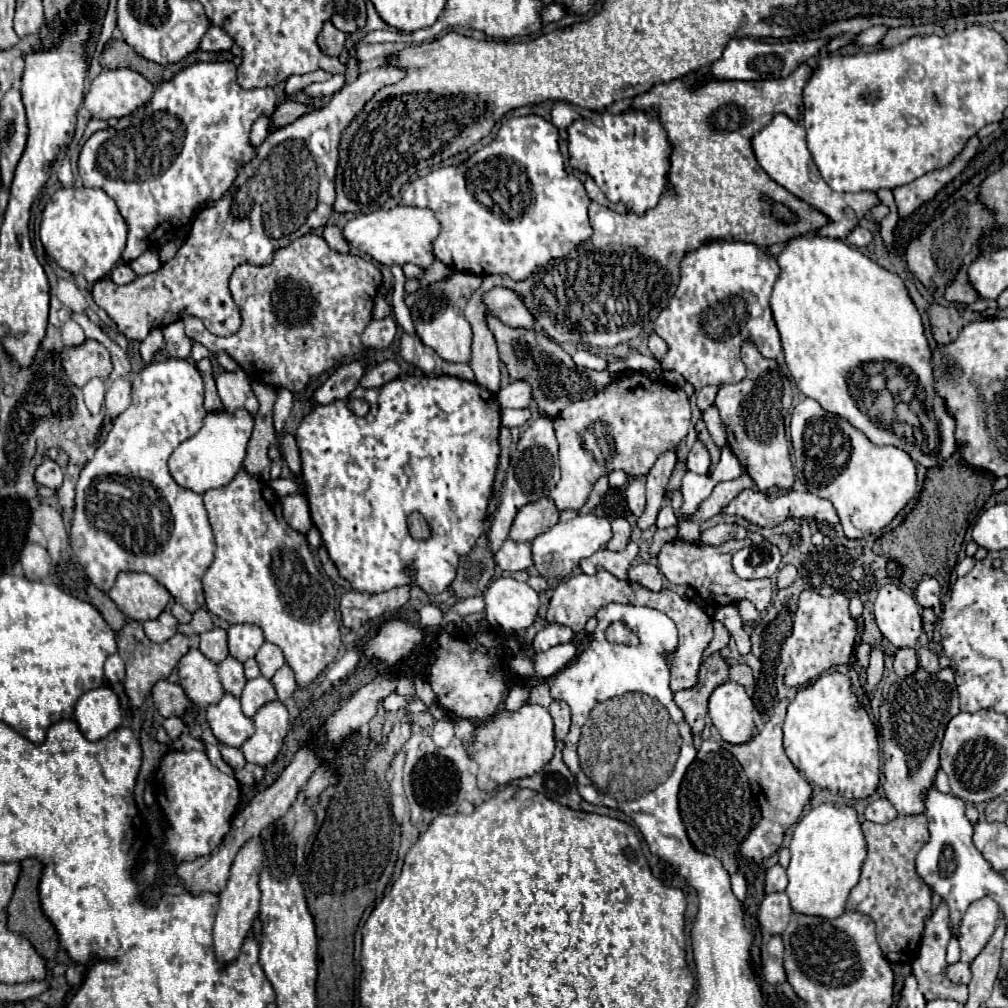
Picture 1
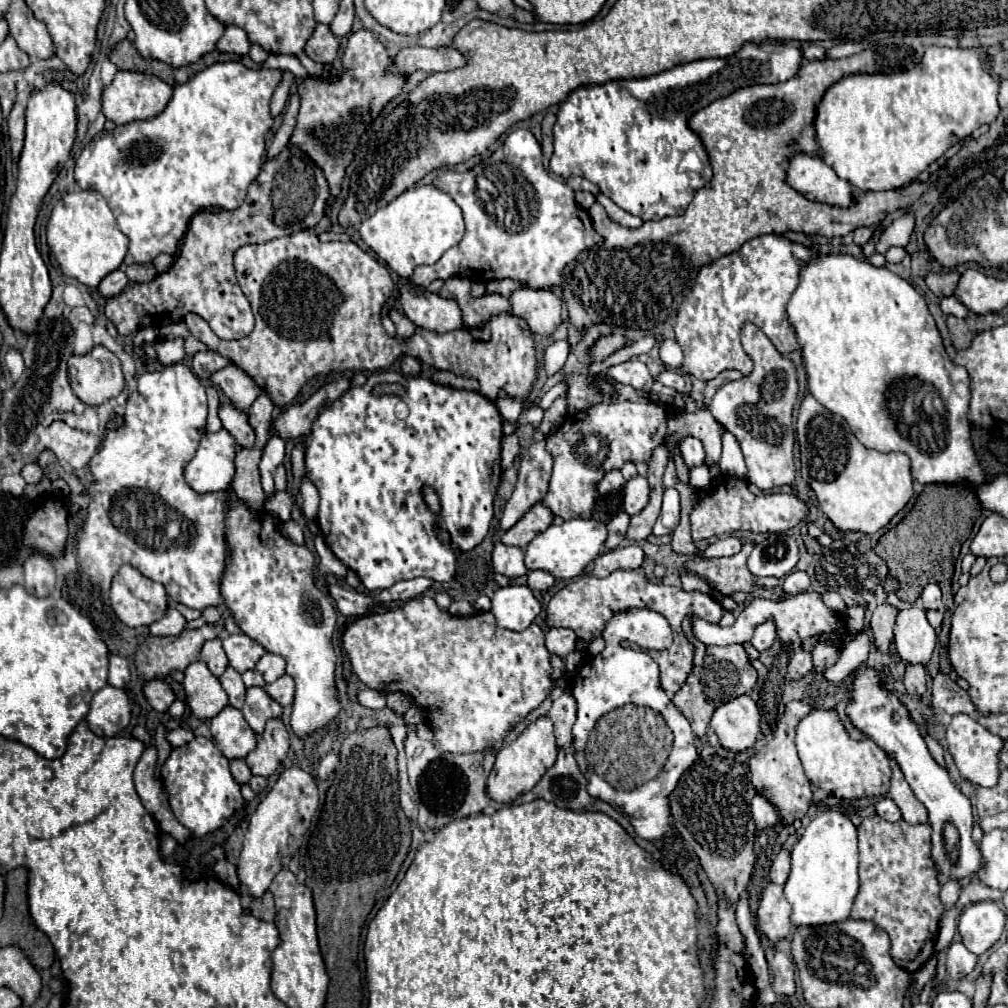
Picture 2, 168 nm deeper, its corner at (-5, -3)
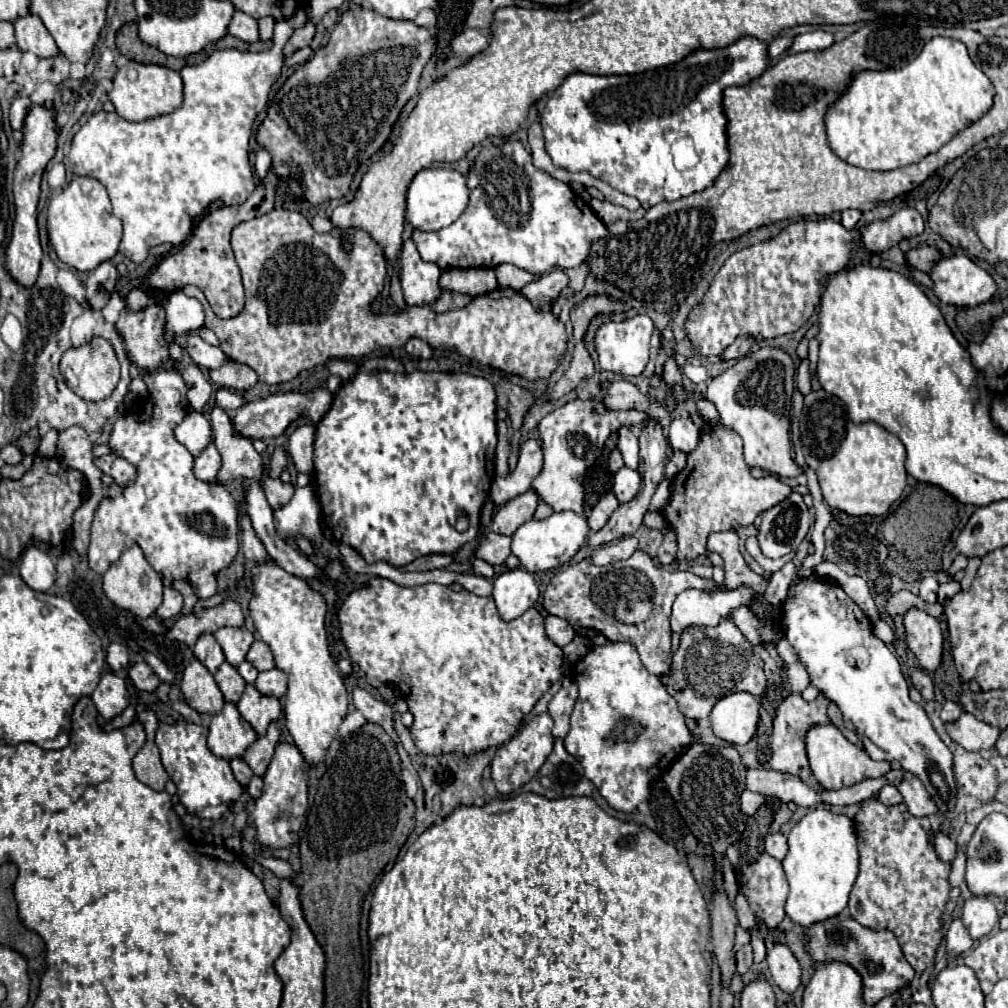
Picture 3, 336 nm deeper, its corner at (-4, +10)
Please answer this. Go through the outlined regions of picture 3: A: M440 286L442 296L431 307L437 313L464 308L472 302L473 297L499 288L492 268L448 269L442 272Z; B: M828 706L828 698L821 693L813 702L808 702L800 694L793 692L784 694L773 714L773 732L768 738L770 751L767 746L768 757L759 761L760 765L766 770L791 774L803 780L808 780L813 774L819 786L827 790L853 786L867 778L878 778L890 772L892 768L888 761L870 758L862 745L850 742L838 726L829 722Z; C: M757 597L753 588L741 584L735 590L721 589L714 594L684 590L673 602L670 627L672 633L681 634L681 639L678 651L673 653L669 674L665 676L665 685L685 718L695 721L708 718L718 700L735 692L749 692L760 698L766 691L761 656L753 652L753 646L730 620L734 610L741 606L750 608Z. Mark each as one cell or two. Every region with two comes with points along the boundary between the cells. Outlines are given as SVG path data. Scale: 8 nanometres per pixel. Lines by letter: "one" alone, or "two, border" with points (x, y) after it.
A: two, border (443, 290), (446, 288), (460, 291), (472, 297)
B: two, border (828, 721), (813, 723), (803, 735), (805, 754), (811, 773)
C: two, border (729, 619), (724, 619), (714, 626), (692, 625), (681, 635)

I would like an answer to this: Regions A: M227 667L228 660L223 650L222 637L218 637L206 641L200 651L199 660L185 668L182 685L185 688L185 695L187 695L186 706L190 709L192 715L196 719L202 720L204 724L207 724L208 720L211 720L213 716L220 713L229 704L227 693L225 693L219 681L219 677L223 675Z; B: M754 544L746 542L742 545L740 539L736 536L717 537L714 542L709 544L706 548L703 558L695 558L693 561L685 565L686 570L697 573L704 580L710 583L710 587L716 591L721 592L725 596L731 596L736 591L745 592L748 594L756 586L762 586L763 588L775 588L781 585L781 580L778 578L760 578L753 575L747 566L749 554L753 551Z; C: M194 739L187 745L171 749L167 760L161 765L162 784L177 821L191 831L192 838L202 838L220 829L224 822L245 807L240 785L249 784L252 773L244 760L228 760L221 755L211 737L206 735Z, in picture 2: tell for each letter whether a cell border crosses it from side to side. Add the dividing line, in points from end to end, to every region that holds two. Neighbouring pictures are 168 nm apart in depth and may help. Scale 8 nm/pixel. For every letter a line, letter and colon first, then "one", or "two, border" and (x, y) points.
A: two, border (199, 660), (208, 668), (218, 678)
B: two, border (742, 545), (734, 554), (703, 557)
C: two, border (230, 760), (230, 775), (239, 785)

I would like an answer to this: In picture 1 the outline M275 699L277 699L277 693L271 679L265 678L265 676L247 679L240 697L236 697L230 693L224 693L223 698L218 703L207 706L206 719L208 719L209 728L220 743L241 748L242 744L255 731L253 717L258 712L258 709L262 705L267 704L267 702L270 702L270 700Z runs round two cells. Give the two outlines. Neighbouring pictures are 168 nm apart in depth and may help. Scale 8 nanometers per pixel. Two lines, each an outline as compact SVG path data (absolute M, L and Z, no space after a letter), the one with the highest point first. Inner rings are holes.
M265 676L247 679L239 697L242 712L250 719L253 719L262 705L275 699L277 699L276 689L274 689L271 679L265 678Z
M230 693L216 704L207 706L206 719L218 741L228 746L241 748L255 731L253 719L244 715L239 697Z

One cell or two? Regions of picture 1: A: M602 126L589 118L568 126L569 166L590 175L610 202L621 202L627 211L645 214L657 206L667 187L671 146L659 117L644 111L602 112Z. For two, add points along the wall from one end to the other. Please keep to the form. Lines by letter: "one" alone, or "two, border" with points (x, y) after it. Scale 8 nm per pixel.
A: one

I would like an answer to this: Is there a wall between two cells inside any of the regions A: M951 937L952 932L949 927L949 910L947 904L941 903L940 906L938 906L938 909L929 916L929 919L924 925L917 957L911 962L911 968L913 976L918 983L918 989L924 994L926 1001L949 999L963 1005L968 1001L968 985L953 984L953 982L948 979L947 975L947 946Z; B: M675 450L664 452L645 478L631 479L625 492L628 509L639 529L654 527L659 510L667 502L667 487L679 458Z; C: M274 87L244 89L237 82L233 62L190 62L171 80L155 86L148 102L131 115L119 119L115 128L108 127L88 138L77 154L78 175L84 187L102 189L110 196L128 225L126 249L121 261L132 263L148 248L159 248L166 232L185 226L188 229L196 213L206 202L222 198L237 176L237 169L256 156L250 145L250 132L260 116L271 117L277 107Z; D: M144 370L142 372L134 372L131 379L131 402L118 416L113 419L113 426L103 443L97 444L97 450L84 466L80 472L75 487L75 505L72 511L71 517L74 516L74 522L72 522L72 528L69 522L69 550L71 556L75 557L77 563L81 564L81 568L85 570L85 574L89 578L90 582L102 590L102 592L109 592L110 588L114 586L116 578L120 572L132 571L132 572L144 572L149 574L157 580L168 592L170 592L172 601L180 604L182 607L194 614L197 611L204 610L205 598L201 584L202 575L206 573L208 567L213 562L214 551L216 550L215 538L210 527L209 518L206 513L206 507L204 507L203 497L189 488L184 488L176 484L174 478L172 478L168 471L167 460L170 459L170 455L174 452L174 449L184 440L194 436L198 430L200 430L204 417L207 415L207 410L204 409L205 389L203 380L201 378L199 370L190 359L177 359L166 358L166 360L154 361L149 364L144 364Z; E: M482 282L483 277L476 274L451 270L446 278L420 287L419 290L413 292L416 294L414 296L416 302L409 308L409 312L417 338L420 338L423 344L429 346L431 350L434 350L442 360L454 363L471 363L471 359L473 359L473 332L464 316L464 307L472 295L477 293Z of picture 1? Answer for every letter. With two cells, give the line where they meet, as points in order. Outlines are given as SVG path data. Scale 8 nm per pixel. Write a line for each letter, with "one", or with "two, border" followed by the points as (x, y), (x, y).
A: one
B: two, border (644, 478), (646, 505), (643, 512), (636, 518)
C: one
D: one
E: one

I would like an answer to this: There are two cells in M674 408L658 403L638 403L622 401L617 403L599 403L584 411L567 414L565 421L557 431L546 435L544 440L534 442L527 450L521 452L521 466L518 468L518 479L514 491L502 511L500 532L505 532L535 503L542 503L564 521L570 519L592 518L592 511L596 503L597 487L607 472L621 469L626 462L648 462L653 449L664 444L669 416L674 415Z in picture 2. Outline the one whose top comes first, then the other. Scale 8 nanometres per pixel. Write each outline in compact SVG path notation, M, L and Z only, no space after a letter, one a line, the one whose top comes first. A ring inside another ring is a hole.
M622 401L611 404L599 403L584 409L584 411L567 414L561 427L544 438L546 449L553 458L553 468L547 494L540 503L548 507L554 516L558 515L564 521L592 518L598 494L597 487L601 478L612 469L620 470L626 462L648 462L653 449L664 444L667 422L669 416L674 415L674 413L674 408L654 402Z
M545 440L534 442L521 452L521 466L514 491L502 511L500 532L505 532L535 503L540 503L548 491L553 458L546 449Z

